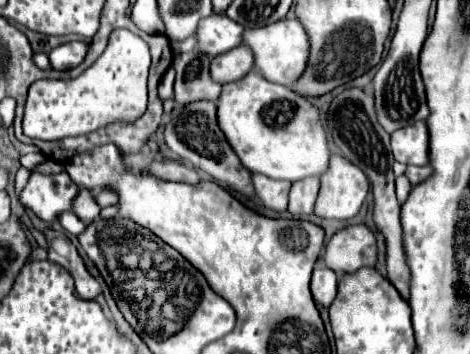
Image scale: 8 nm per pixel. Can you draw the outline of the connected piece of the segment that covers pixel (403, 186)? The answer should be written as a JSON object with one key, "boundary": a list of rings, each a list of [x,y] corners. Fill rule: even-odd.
{"boundary":[[[399,176],[397,182],[395,182],[395,186],[397,186],[397,200],[403,204],[407,200],[409,190],[411,190],[411,182],[407,180],[407,176]]]}

